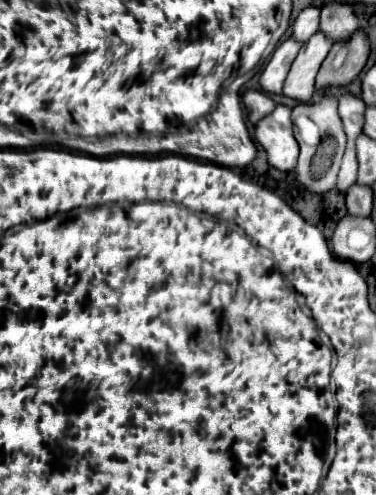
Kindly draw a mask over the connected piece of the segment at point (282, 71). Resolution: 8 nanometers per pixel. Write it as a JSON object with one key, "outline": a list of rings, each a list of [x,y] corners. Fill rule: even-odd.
{"outline":[[[286,39],[282,45],[278,45],[268,59],[262,75],[260,75],[260,89],[266,95],[280,95],[284,79],[288,75],[288,67],[292,65],[292,59],[300,51],[302,43],[296,43],[294,39]]]}

